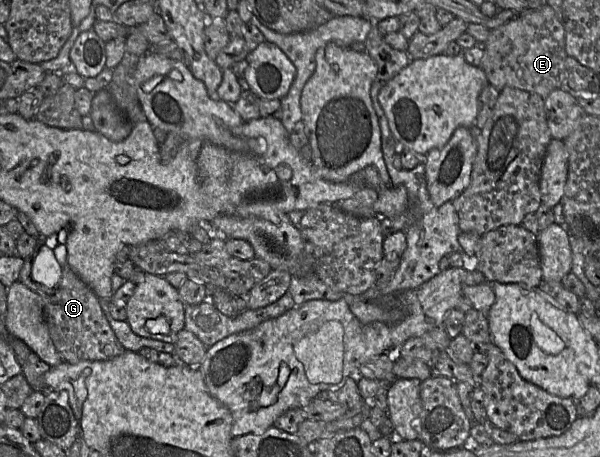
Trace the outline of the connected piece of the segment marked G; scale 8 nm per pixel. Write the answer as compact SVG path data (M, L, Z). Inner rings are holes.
M40 243L35 255L24 259L19 280L41 296L50 337L63 361L104 361L126 351L107 321L99 298L68 265L64 245L52 249Z

